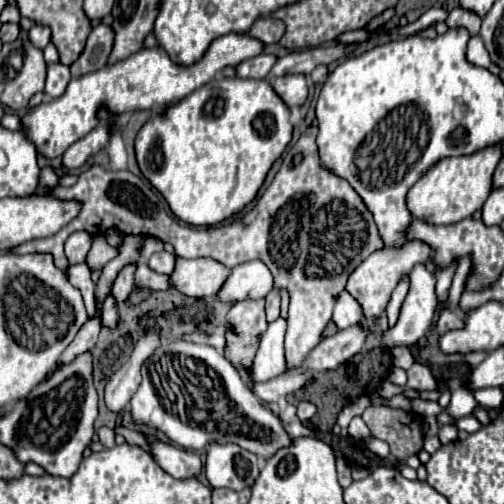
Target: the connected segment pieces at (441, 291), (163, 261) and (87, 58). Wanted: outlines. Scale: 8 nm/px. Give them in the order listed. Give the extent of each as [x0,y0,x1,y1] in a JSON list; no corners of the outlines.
[[437,262,457,302],[147,250,175,274],[71,24,115,76]]

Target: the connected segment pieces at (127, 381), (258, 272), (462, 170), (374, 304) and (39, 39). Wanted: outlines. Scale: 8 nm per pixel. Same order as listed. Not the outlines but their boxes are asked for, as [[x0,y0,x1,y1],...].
[[105,330,161,412],[217,262,273,302],[407,146,501,226],[347,240,433,318],[29,26,51,48]]

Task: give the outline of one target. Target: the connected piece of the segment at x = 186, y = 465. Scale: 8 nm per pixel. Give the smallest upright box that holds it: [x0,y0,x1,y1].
[151,440,203,480]

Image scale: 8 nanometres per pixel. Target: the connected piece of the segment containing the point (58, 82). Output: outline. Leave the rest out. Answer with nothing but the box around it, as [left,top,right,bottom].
[45,64,71,98]

